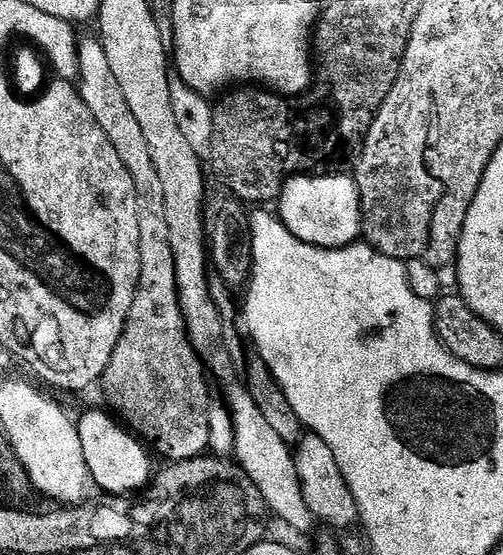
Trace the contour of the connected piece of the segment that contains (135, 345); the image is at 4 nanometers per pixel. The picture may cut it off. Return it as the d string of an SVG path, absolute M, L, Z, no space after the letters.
M91 34L87 40L86 37L79 39L76 87L88 110L92 110L92 118L100 122L108 140L116 146L120 158L124 158L124 166L128 166L128 174L132 174L136 210L140 214L140 282L120 342L116 342L116 350L112 350L112 362L108 362L108 370L102 375L100 388L106 391L109 407L155 453L158 451L167 456L170 462L191 460L203 455L210 446L208 414L212 397L206 385L208 372L206 368L202 369L203 357L190 340L180 306L176 258L172 258L172 242L168 239L160 174L156 174L156 162L148 150L144 130L140 130L140 122L136 122L128 107L128 98L124 98L124 90L120 90L112 66L108 66L108 54L104 54L104 46L97 35Z

